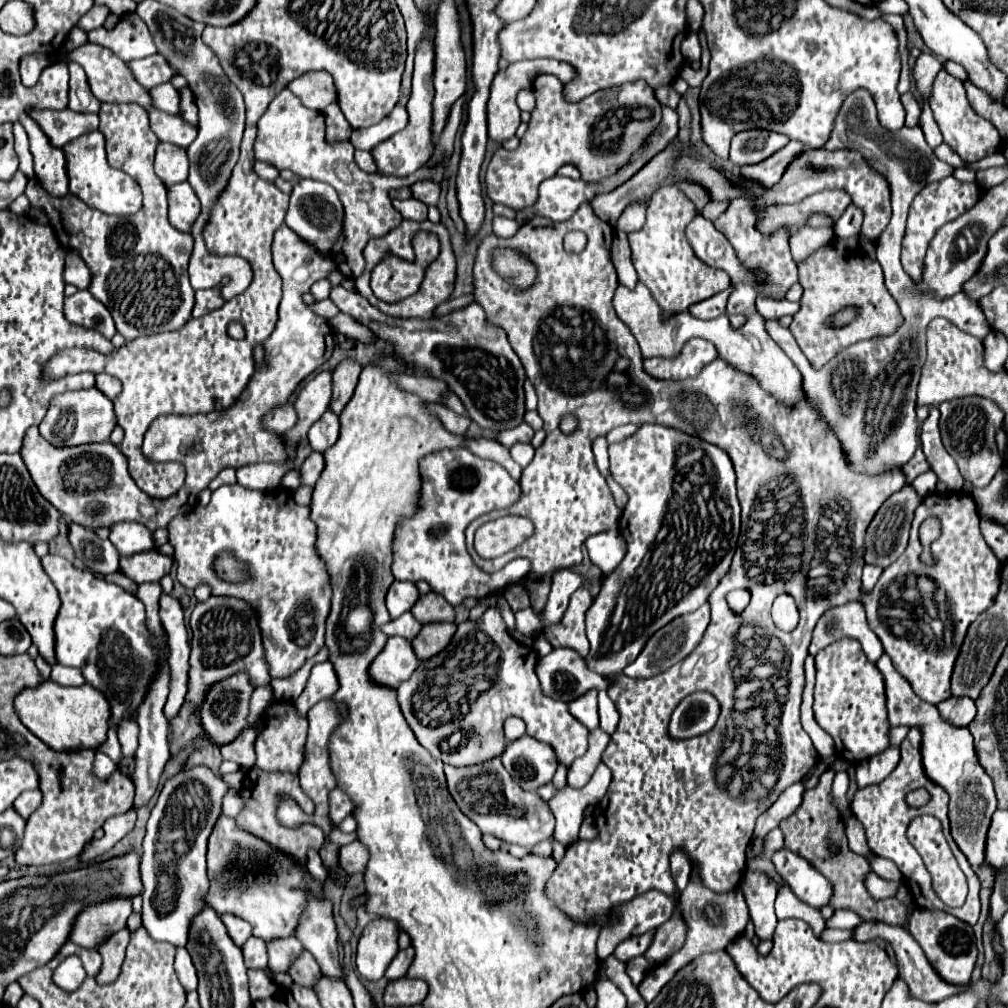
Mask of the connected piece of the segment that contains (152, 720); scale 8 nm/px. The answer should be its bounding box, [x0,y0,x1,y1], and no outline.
[132,659,170,807]

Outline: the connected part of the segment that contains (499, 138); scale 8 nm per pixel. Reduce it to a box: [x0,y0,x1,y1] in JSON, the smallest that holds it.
[488,59,578,143]

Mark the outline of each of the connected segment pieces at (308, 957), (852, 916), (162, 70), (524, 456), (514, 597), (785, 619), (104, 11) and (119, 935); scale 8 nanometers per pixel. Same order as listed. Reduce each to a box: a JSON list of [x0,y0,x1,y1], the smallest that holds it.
[[288,949,320,987],[826,909,860,929],[126,55,176,87],[510,443,534,467],[504,585,530,611],[772,595,799,632],[77,5,110,31],[98,927,130,983]]

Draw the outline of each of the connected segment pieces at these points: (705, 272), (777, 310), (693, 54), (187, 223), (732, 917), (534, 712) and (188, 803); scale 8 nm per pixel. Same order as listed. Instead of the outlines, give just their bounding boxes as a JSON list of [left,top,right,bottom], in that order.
[[628,185,730,313],[756,295,800,319],[682,33,700,63],[168,183,200,231],[638,871,744,1003],[398,607,588,767],[140,769,228,947]]

